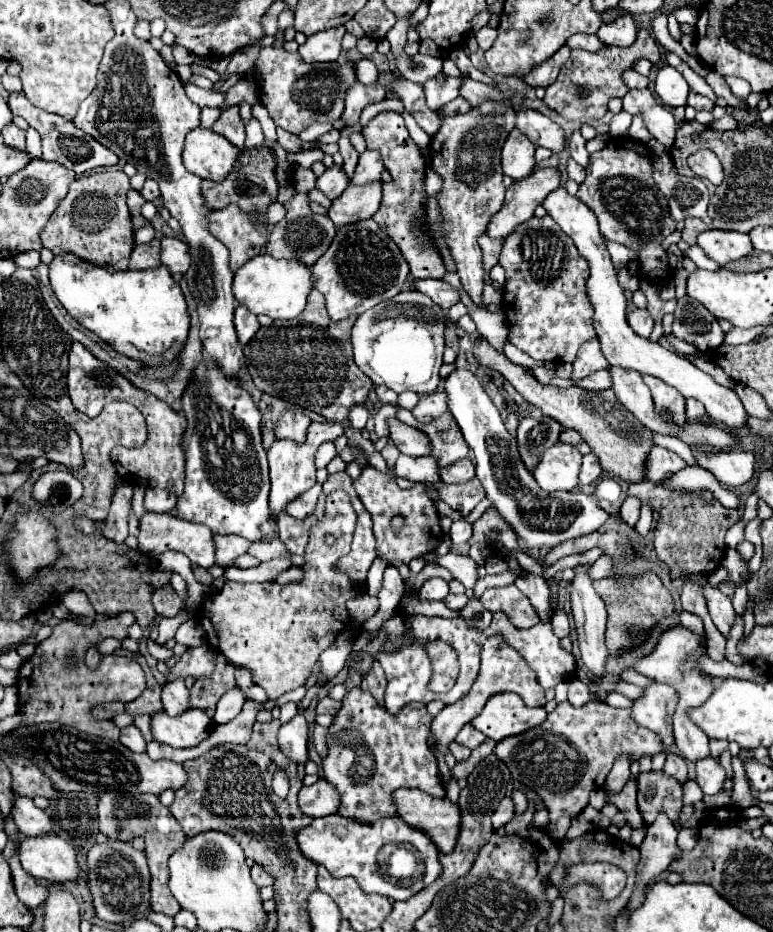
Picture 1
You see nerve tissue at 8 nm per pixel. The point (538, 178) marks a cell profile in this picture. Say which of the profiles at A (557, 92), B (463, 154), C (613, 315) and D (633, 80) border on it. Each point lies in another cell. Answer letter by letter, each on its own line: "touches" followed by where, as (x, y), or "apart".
A: apart
B: touches (495, 212)
C: touches (549, 193)
D: apart

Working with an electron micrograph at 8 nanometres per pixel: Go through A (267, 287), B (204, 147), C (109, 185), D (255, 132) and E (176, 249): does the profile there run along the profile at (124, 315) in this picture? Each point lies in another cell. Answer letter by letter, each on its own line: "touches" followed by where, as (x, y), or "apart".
A: apart
B: apart
C: touches (91, 262)
D: apart
E: touches (168, 269)

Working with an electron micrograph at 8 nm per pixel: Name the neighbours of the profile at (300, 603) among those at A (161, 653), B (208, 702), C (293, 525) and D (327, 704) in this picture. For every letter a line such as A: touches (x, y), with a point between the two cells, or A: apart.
A: apart
B: touches (227, 659)
C: touches (307, 543)
D: apart

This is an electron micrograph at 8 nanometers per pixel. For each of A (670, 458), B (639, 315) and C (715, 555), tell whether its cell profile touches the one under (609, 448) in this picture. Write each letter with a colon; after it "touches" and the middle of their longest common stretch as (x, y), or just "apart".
A: touches (645, 461)
B: apart
C: touches (634, 481)

